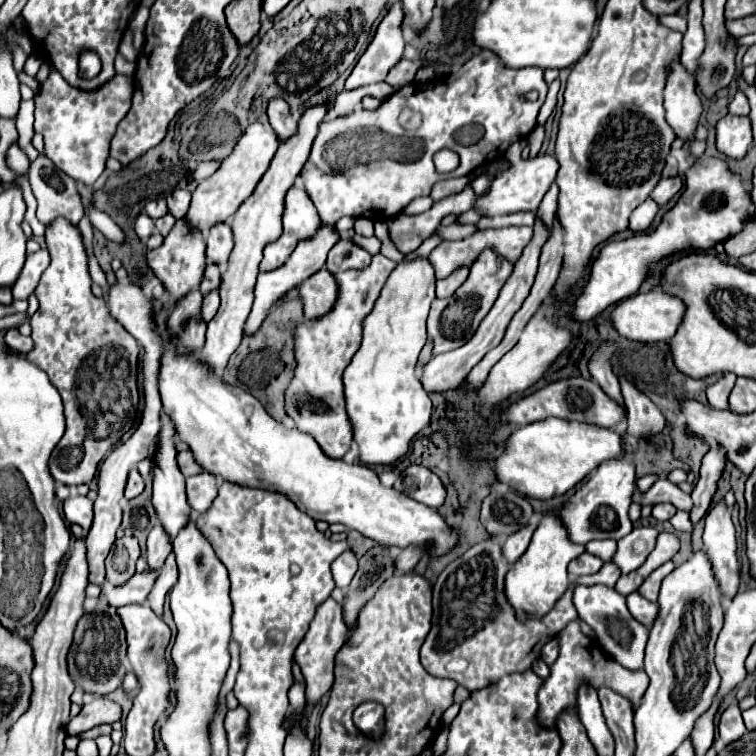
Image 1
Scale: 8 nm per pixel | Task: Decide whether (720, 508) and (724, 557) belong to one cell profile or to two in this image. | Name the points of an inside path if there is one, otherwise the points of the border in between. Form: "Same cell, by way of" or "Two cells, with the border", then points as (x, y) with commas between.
Same cell, by way of (711, 533)

